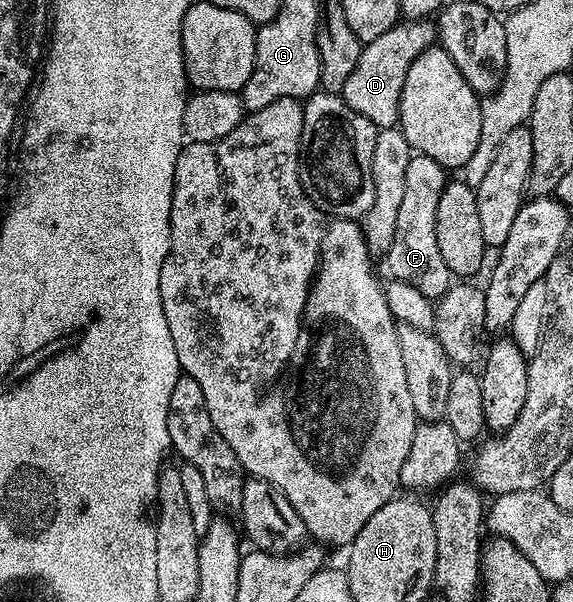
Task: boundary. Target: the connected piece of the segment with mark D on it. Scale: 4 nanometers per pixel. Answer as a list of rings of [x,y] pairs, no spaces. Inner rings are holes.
[[[429,19],[398,21],[387,33],[362,46],[359,65],[355,65],[351,77],[347,77],[347,85],[343,85],[339,92],[341,98],[351,105],[351,109],[355,109],[355,113],[363,113],[363,117],[367,117],[379,129],[398,126],[399,101],[403,81],[407,81],[407,69],[411,69],[411,61],[415,61],[419,53],[434,46],[436,39],[436,26]]]

